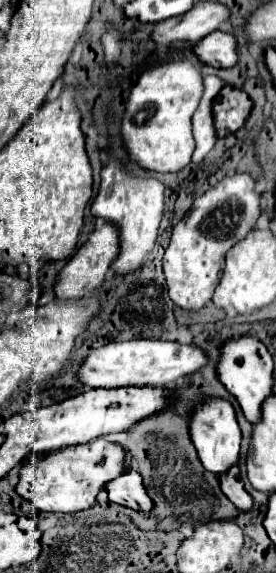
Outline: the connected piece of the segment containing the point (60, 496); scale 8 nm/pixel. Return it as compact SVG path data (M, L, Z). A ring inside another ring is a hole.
M94 439L82 447L66 447L64 451L54 451L54 455L40 455L26 461L20 471L20 483L16 491L34 503L38 511L50 513L78 513L94 507L96 497L106 483L124 475L128 471L128 451L118 443L106 439Z

